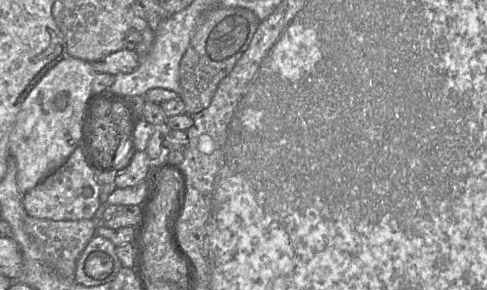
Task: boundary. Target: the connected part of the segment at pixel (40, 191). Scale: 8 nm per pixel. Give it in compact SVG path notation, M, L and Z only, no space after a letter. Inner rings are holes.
M79 145L62 166L24 194L23 202L27 214L38 219L82 220L94 217L101 205L99 196L95 173L86 163L83 147Z

